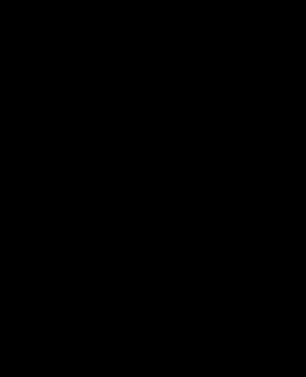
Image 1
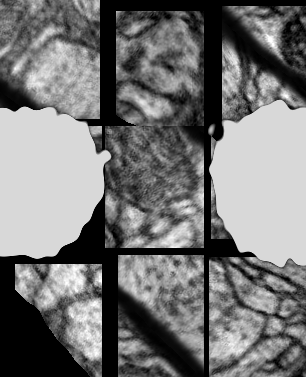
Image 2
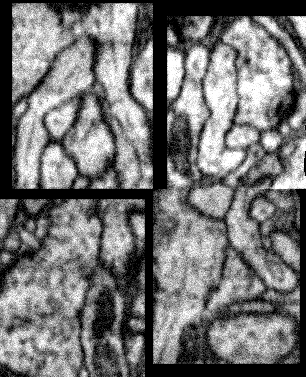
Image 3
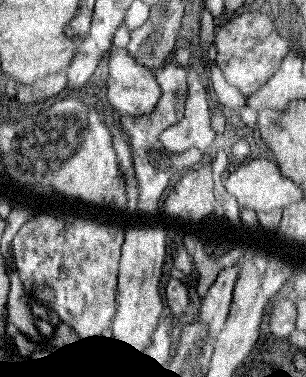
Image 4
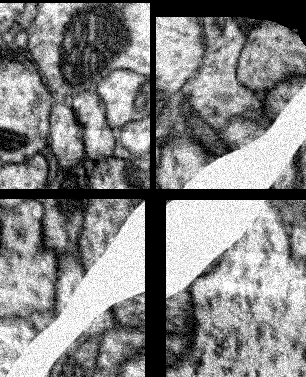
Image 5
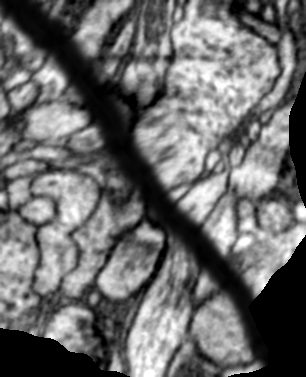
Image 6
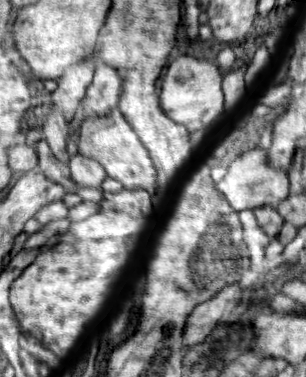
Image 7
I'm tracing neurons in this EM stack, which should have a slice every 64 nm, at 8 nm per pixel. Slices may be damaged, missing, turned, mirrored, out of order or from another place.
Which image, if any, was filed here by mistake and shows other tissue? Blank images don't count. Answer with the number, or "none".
5

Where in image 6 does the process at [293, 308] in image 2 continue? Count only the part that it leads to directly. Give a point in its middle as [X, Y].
[236, 154]

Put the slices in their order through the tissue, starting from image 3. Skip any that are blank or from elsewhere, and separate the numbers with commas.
3, 6, 7, 4, 2

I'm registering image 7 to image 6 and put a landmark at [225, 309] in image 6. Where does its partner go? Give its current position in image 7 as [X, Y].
[70, 29]

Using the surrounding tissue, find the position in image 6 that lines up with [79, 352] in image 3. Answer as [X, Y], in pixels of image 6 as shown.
[177, 40]

